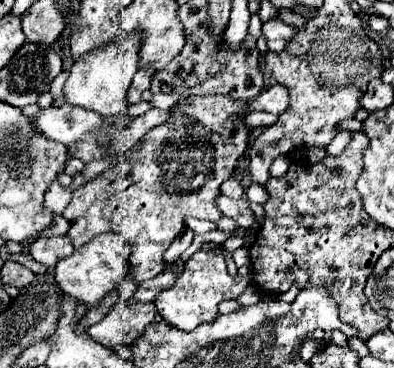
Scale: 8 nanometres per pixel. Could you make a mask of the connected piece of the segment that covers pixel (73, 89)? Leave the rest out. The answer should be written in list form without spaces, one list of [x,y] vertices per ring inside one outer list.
[[[133,36],[121,44],[109,44],[99,50],[93,50],[85,54],[81,60],[77,60],[71,68],[71,74],[65,82],[65,96],[73,106],[89,108],[93,112],[99,112],[107,118],[121,116],[127,112],[127,102],[125,102],[125,92],[131,86],[131,80],[137,72],[137,50],[139,50],[139,36]]]

